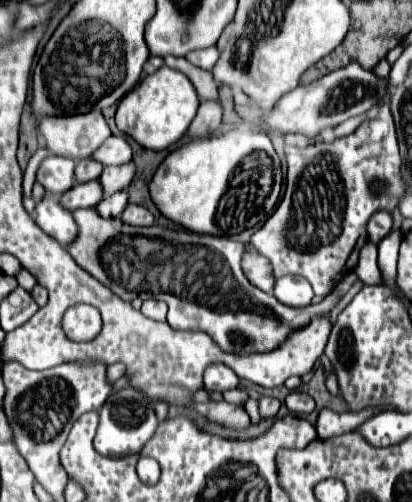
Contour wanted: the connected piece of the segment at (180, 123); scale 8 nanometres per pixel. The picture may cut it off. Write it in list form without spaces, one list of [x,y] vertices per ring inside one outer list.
[[[162,66],[160,70],[148,74],[142,82],[138,82],[134,90],[130,90],[120,100],[116,110],[116,126],[148,150],[166,150],[186,134],[190,122],[196,116],[196,110],[198,94],[192,82],[184,74]]]

